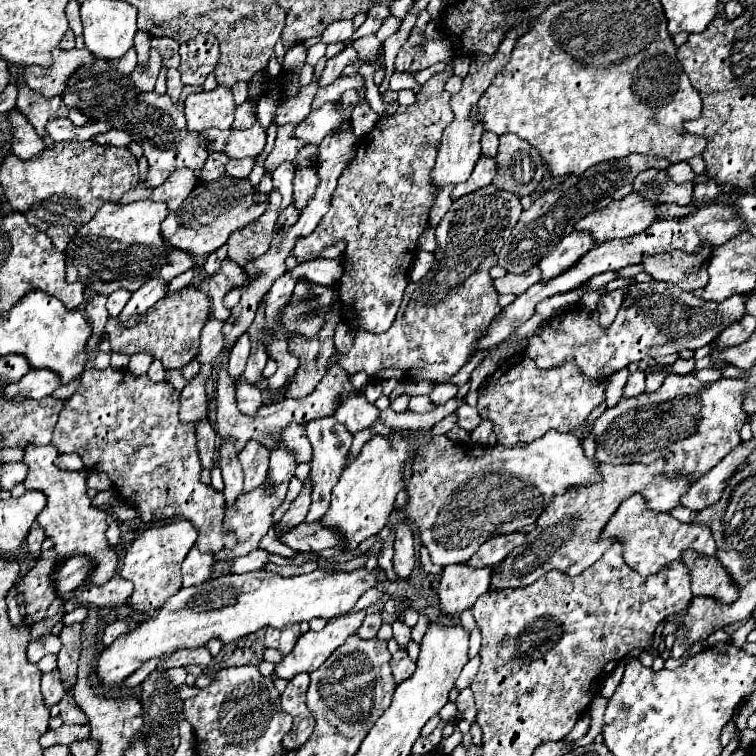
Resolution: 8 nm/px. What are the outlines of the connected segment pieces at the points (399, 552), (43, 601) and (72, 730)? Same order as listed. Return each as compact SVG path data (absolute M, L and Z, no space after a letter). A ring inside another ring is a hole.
M401 523L395 533L393 541L393 571L397 573L399 579L407 579L409 573L415 567L415 543L413 543L413 531L409 529L407 523Z
M39 559L39 563L9 591L7 595L7 615L9 621L17 627L17 625L27 625L31 627L33 623L39 623L47 611L47 607L51 605L51 601L57 597L57 593L53 593L53 589L49 589L49 573L53 573L53 565L57 565L59 559L53 561L43 561ZM23 597L23 609L25 615L21 613L21 607L17 603L17 599Z
M61 725L59 729L49 729L47 733L41 735L39 745L43 749L51 745L71 745L73 741L89 739L89 727L87 725Z

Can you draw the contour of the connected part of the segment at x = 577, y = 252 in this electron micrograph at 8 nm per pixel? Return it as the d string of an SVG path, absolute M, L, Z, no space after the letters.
M573 231L571 235L563 237L561 243L539 261L539 267L543 271L543 281L549 277L557 277L557 273L569 269L569 265L575 265L585 251L589 251L595 245L595 239L589 231Z

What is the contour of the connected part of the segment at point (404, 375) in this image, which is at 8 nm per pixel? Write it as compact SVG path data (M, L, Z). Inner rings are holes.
M489 185L485 189L477 189L477 193L469 193L457 201L453 201L451 209L445 213L441 223L437 225L437 249L435 249L435 265L433 269L415 285L417 287L407 305L397 313L397 319L393 321L393 327L385 333L373 335L367 331L355 333L355 343L347 355L335 353L327 361L327 369L333 367L333 363L341 365L347 375L355 375L357 371L369 373L369 377L381 379L395 377L399 381L449 381L473 355L477 341L485 335L489 323L503 311L503 307L497 303L499 293L493 287L493 279L489 275L489 269L497 265L499 249L503 247L505 239L511 235L511 229L519 221L521 215L521 203L515 193L497 189L495 185Z

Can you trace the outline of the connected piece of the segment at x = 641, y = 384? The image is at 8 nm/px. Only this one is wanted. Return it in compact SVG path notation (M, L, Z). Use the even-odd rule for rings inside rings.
M633 371L627 379L627 385L623 389L625 397L635 397L645 391L645 373L643 371Z

